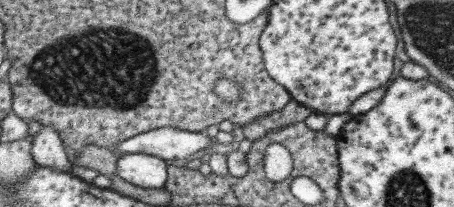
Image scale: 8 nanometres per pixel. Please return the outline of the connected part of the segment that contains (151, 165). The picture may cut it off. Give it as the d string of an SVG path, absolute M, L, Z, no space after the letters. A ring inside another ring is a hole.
M125 153L117 163L118 175L141 188L163 188L168 183L168 165L159 156L148 153Z

